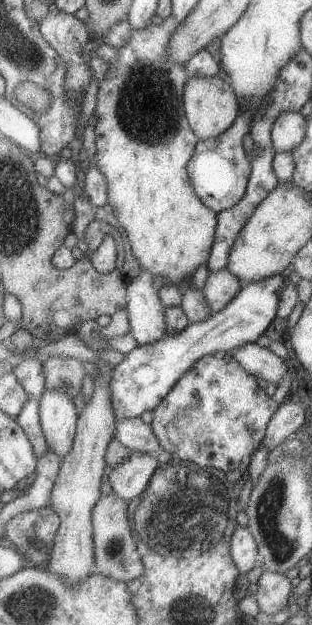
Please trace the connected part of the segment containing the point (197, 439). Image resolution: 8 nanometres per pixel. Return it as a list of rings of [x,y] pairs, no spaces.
[[[218,350],[199,357],[198,361],[195,361],[190,366],[190,369],[187,369],[178,378],[178,381],[176,381],[176,383],[172,386],[172,389],[170,389],[170,391],[166,394],[166,397],[163,397],[162,401],[159,401],[158,405],[155,405],[155,408],[151,411],[152,419],[149,427],[156,436],[157,442],[160,444],[161,449],[168,451],[173,461],[185,463],[188,469],[192,469],[194,471],[209,469],[212,472],[219,473],[222,479],[224,479],[222,473],[234,471],[234,469],[236,469],[236,471],[239,471],[242,476],[244,476],[246,475],[251,455],[254,453],[254,450],[261,445],[261,441],[265,436],[267,423],[274,415],[274,412],[277,410],[278,406],[279,405],[270,397],[266,396],[264,390],[258,386],[256,378],[253,375],[250,375],[250,373],[248,373],[242,366],[239,366],[236,361],[233,360],[233,357],[229,352]]]

